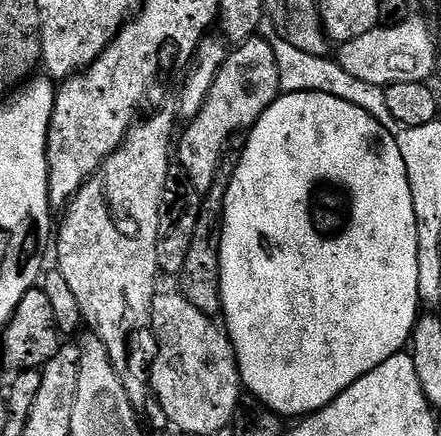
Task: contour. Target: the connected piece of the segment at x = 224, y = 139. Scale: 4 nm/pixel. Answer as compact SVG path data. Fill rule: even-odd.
M259 35L244 41L232 50L229 58L220 62L213 75L209 97L203 103L199 115L188 122L185 134L180 134L175 157L179 167L187 171L191 183L203 195L209 195L213 189L213 180L221 169L221 156L229 145L233 133L248 131L261 118L263 111L271 102L281 96L283 90L279 83L279 63L275 63L275 51L269 41Z

